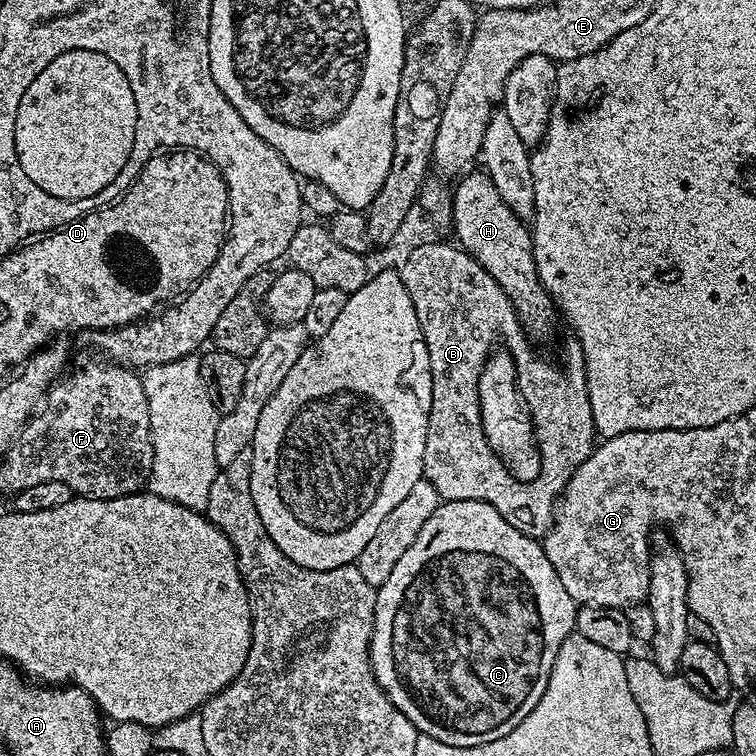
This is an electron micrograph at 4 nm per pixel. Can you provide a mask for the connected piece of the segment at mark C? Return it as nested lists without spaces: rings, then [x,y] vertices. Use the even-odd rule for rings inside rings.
[[[445,500],[430,514],[426,526],[418,530],[418,538],[410,545],[410,550],[402,554],[398,566],[390,573],[390,578],[376,589],[376,609],[374,610],[374,630],[370,658],[372,673],[382,686],[382,690],[414,722],[417,732],[438,738],[438,742],[446,742],[450,746],[482,746],[486,742],[494,742],[494,738],[506,738],[514,726],[518,726],[538,706],[538,698],[548,685],[550,670],[554,666],[554,658],[558,658],[558,650],[562,642],[572,635],[576,626],[577,602],[566,594],[566,586],[562,586],[562,578],[550,566],[550,558],[546,558],[544,545],[539,540],[532,540],[526,534],[514,530],[498,510],[486,502],[473,500]]]

